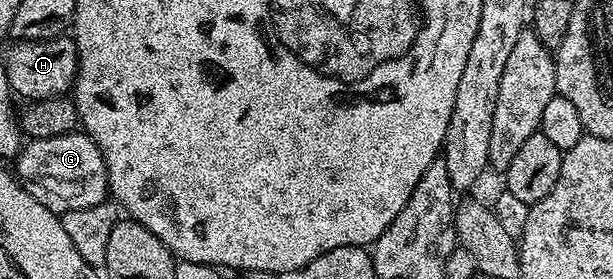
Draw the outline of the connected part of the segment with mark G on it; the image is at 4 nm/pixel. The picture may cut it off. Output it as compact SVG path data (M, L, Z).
M81 130L69 135L30 139L16 156L16 178L23 187L59 217L69 210L87 209L107 202L110 182L100 149Z

